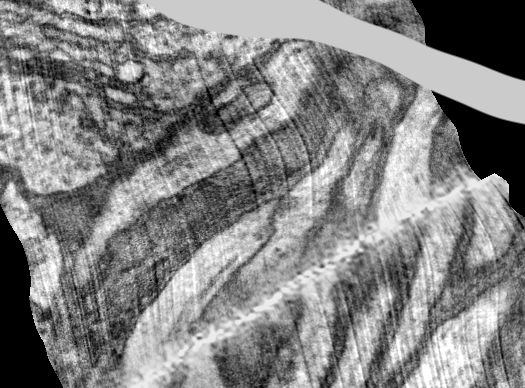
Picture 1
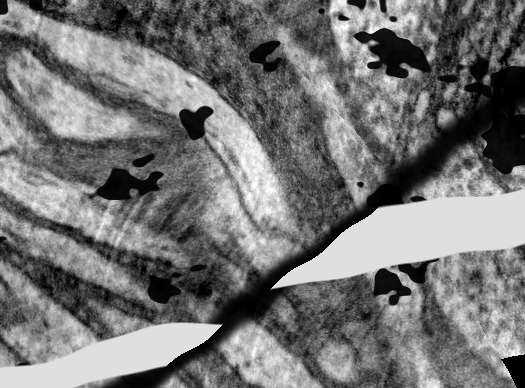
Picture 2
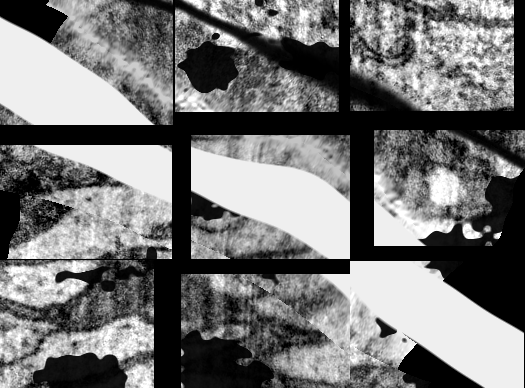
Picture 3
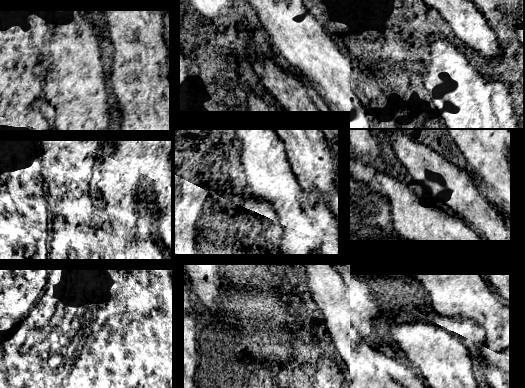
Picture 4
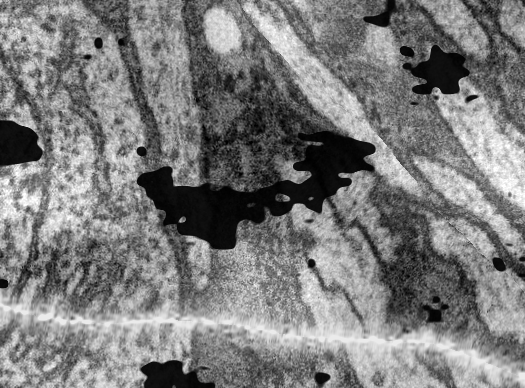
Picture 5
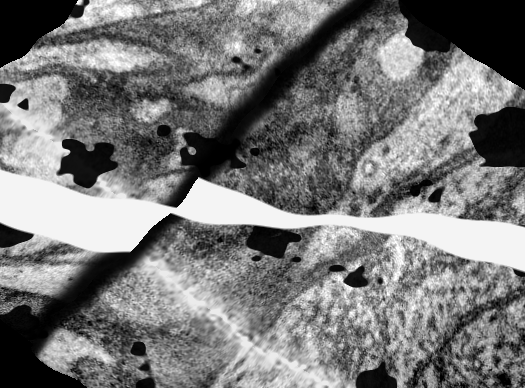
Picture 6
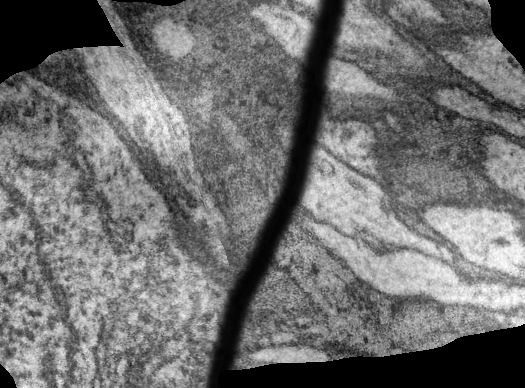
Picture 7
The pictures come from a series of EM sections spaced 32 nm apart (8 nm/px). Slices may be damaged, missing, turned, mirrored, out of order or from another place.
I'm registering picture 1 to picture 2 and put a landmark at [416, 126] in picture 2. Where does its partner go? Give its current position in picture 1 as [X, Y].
[141, 102]

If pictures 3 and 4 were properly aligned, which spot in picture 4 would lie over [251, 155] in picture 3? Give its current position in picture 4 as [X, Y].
[291, 241]

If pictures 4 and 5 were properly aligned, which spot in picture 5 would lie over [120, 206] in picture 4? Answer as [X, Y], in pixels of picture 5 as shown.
[122, 197]

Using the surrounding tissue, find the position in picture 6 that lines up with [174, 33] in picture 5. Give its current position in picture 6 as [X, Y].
[440, 104]

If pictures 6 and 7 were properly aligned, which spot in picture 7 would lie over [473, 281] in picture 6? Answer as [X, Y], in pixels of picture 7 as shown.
[52, 201]

